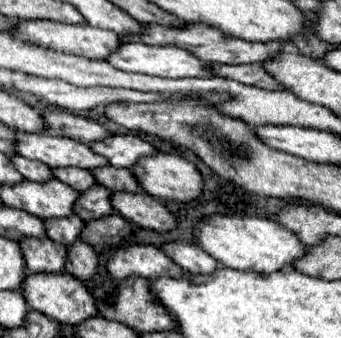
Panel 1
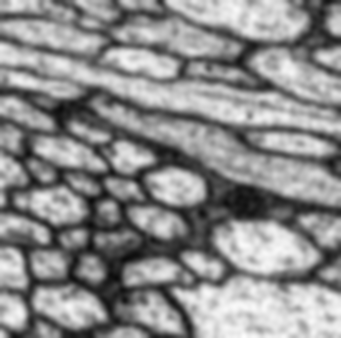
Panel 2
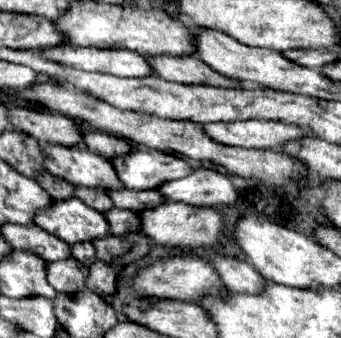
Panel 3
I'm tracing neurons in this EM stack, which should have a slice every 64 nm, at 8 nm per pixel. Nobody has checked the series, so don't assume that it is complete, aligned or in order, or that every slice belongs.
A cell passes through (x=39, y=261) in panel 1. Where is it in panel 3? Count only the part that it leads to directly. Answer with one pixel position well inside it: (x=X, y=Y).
(x=68, y=277)

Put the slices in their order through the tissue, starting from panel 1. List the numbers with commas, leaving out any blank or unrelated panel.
1, 2, 3

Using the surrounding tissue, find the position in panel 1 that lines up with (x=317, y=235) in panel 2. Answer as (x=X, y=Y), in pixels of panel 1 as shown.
(x=315, y=235)

